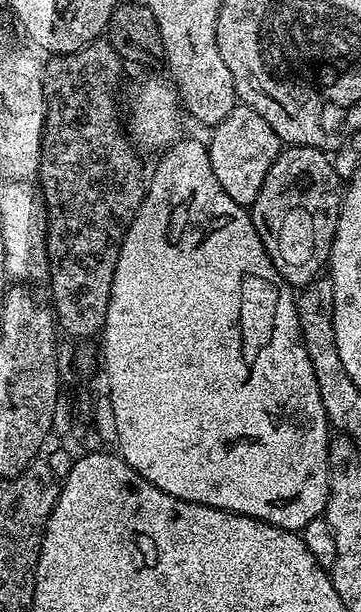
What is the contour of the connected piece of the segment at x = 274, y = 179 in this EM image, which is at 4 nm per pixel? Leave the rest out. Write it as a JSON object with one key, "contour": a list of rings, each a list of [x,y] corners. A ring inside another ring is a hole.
{"contour":[[[286,145],[271,164],[271,172],[267,172],[267,180],[253,201],[251,217],[279,276],[290,286],[304,288],[326,269],[342,197],[342,175],[335,172],[326,151]]]}

